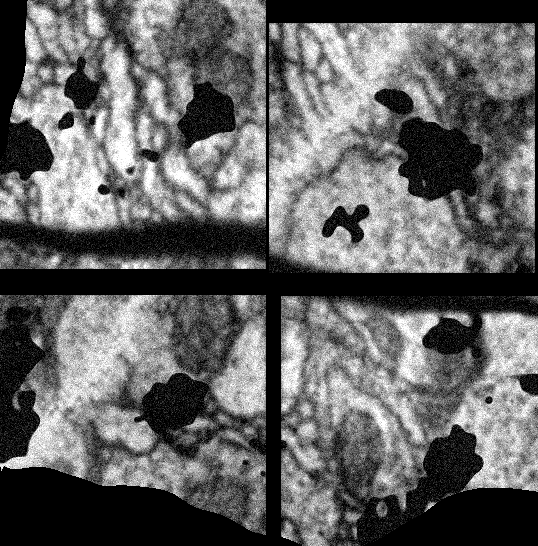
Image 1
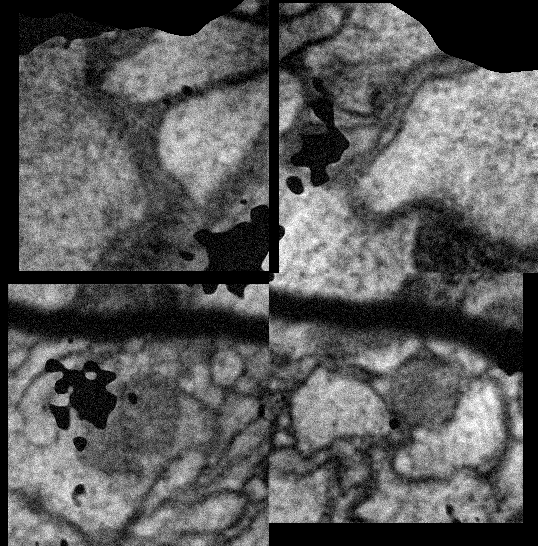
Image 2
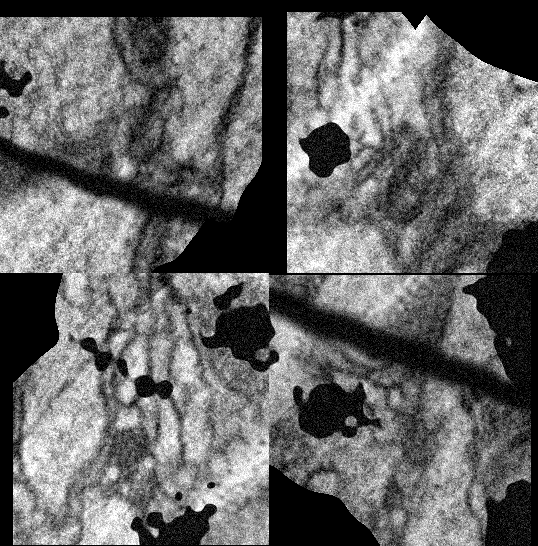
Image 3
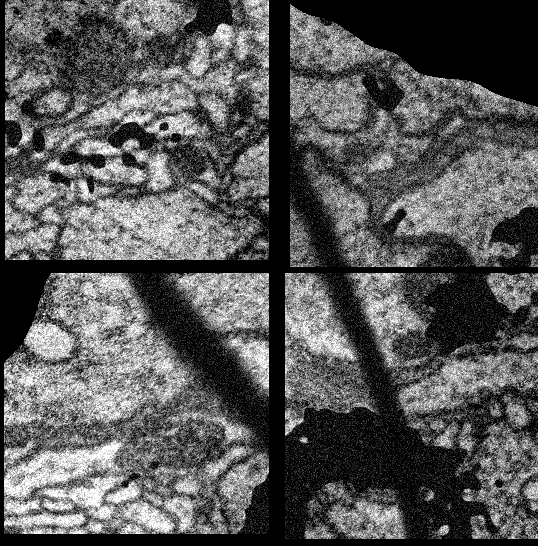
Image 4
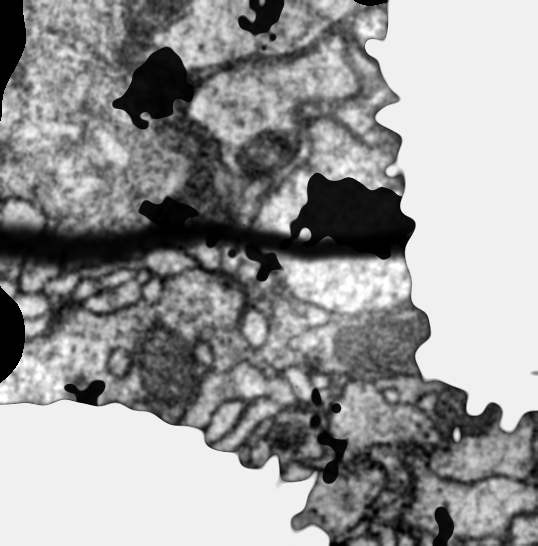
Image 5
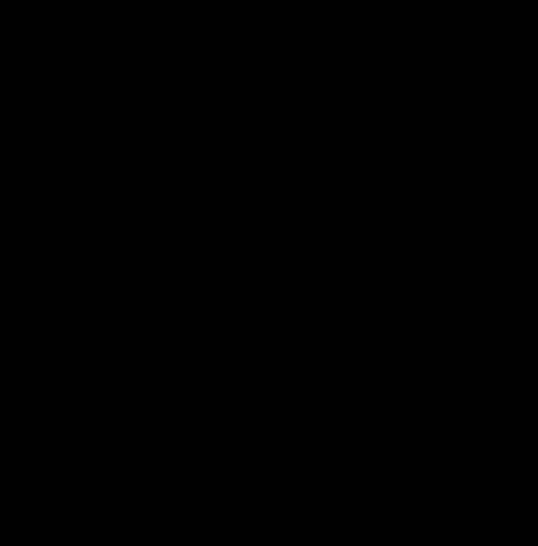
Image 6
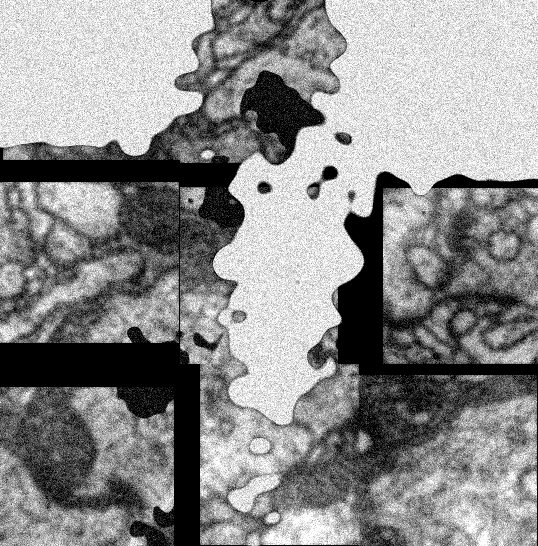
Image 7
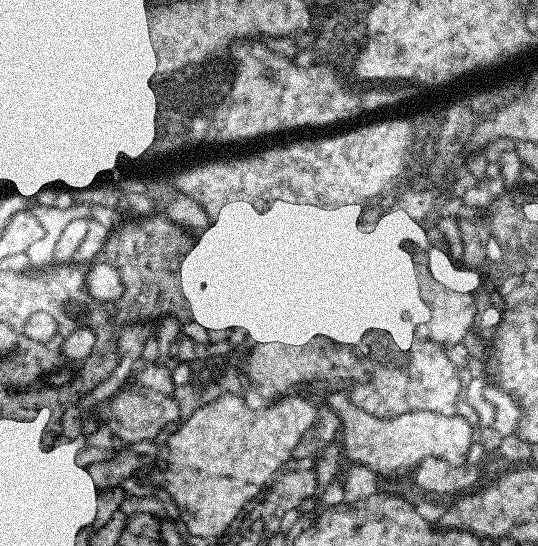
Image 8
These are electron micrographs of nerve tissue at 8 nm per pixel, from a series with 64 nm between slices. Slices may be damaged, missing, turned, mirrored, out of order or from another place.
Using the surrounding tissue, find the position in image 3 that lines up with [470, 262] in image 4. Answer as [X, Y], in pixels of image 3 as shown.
[29, 195]

